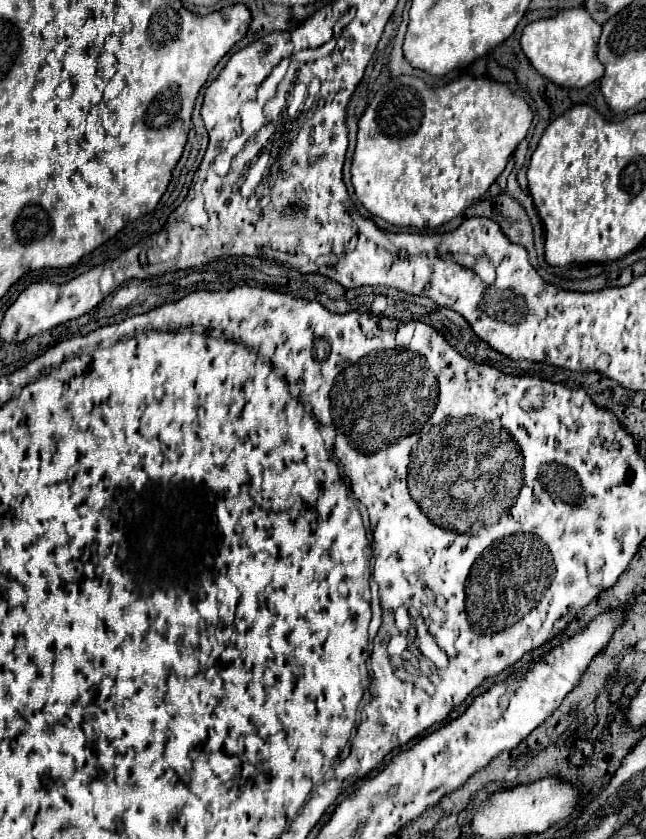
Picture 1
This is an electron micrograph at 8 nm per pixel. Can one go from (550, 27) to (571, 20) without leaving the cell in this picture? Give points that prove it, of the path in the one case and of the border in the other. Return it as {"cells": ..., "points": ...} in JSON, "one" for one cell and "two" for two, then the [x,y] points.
{"cells":"one","points":[[560,25]]}

